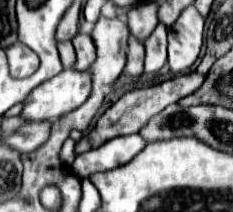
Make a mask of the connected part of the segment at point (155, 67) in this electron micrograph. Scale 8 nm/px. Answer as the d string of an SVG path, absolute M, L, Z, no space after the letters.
M159 24L145 40L145 74L157 74L167 62L167 28Z

